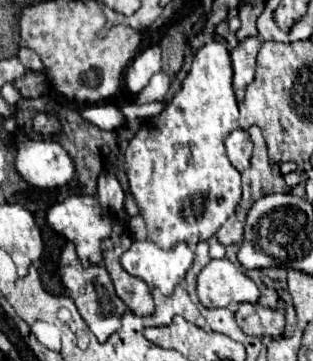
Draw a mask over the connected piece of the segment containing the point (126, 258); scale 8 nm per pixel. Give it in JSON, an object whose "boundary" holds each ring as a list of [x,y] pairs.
{"boundary":[[[149,239],[133,241],[133,245],[121,255],[121,265],[127,273],[141,277],[149,287],[157,287],[165,295],[173,293],[191,263],[193,251],[187,243],[163,251]]]}

